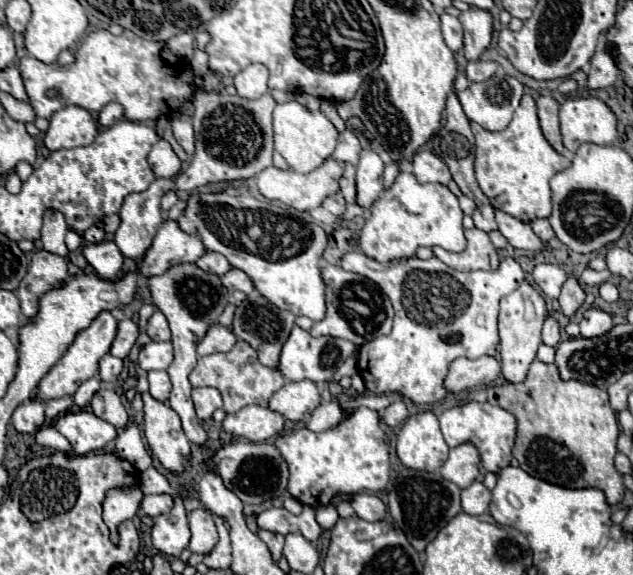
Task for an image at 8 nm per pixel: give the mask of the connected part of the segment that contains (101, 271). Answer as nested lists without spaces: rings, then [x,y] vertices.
[[[112,240],[88,244],[84,248],[84,256],[94,266],[96,274],[106,280],[114,280],[118,276],[118,272],[122,270],[124,258]]]

